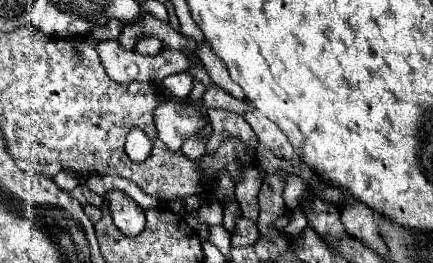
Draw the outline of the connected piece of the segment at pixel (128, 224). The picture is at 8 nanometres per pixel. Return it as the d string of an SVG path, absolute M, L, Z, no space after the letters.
M110 192L106 194L106 200L110 204L112 220L122 234L136 236L140 230L144 230L144 210L130 196L124 192Z

